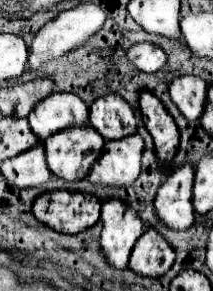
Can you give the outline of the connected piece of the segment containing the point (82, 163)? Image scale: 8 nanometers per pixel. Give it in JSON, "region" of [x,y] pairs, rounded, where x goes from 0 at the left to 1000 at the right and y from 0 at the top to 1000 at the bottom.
{"region":[[[319,433],[319,447],[282,447],[282,460],[244,460],[244,474],[207,481],[216,502],[216,557],[225,577],[300,619],[376,619],[413,598],[441,550],[469,536],[488,474],[432,433]]]}

